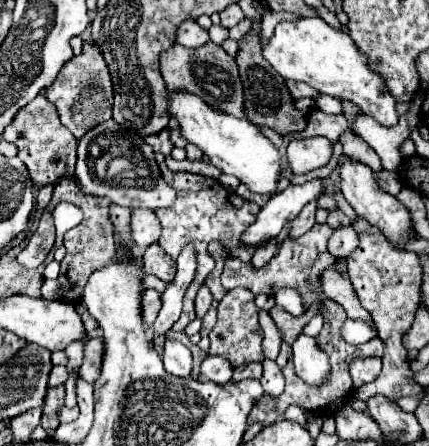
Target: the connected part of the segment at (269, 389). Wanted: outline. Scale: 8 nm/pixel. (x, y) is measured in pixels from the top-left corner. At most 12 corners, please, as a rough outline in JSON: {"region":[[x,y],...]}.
{"region":[[263,360],[261,384],[271,396],[283,392],[285,380],[275,360]]}

